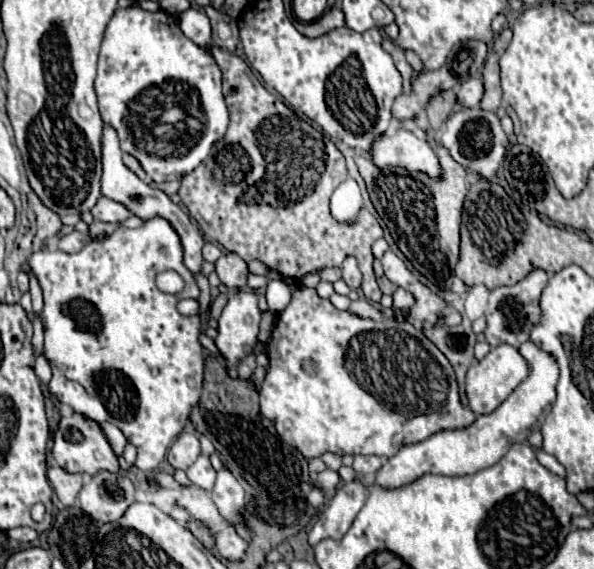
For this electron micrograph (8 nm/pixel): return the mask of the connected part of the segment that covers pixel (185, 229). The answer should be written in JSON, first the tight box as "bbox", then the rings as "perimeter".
{"bbox":[100,125,204,273],"perimeter":[[[104,125],[104,131],[102,131],[102,183],[100,183],[100,191],[108,199],[112,199],[116,203],[122,203],[132,215],[140,217],[142,221],[148,221],[152,217],[166,219],[172,225],[172,229],[180,235],[180,243],[182,243],[182,251],[184,251],[184,265],[192,273],[200,271],[200,265],[202,265],[202,241],[204,241],[200,231],[192,225],[190,217],[176,203],[172,203],[172,199],[164,191],[146,185],[144,181],[138,179],[136,173],[132,173],[122,163],[120,139],[118,139],[118,133],[114,131],[114,127],[110,127],[110,125]]]}

